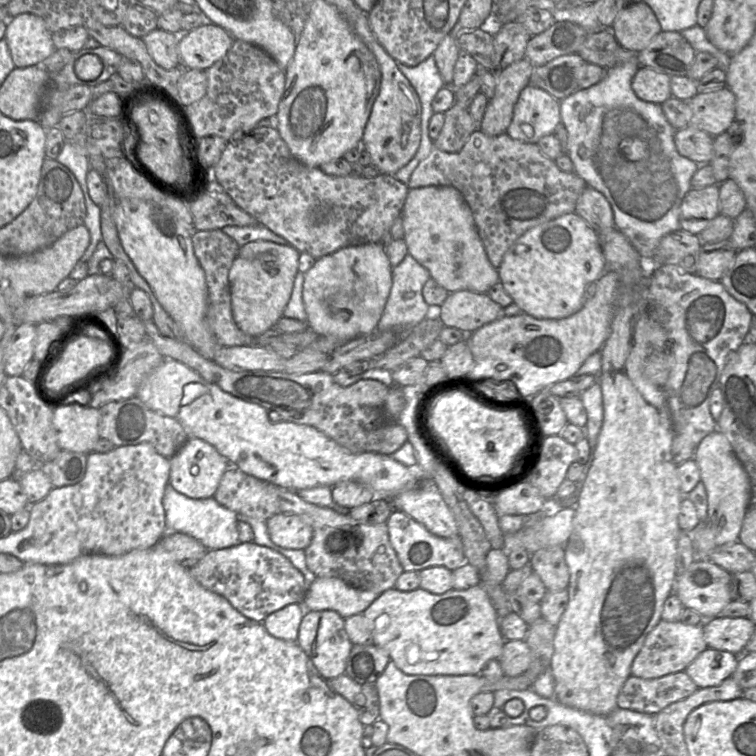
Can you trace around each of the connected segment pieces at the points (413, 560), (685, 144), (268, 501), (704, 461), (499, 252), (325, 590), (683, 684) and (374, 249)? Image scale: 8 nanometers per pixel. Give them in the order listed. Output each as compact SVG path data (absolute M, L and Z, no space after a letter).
M393 509L386 525L390 543L404 571L421 571L429 567L445 567L454 571L467 564L460 536L441 538L430 533L406 513Z
M691 124L676 130L674 141L678 152L698 165L709 163L713 157L714 137Z
M232 465L224 472L213 498L237 515L266 521L280 513L277 488L280 487L248 475Z
M718 430L709 433L696 446L695 462L707 494L707 516L691 533L697 558L706 558L717 546L738 540L742 522L751 499L751 483L730 443Z
M476 129L460 151L445 152L434 147L428 157L419 163L411 175L408 187L413 189L427 186L453 186L462 193L472 211L487 257L492 266L498 269L506 251L527 230L575 212L576 202L587 184L575 173L560 170L553 160L541 152L536 143L513 139L507 132L489 136Z
M316 577L307 589L302 605L306 611L331 610L345 619L363 613L379 595L354 588L339 578Z
M684 671L654 679L630 675L617 696L617 706L655 715L668 705L690 696L697 689L698 687Z
M379 243L343 247L316 260L305 273L303 303L307 325L317 335L332 335L348 342L377 330L392 287L392 270L386 251Z

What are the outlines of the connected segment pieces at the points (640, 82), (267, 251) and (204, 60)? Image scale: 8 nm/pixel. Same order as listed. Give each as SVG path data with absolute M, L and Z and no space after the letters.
M646 66L638 69L632 88L638 98L661 106L672 97L670 76Z
M257 240L239 248L229 270L228 279L231 292L233 319L246 334L257 337L283 316L291 297L298 270L300 252L290 244Z
M209 21L181 33L178 41L180 67L205 70L223 58L234 41L224 28Z

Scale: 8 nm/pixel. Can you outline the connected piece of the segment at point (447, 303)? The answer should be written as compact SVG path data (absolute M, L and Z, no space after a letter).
M467 290L449 293L439 307L432 308L432 315L437 315L444 327L456 328L464 333L473 333L505 316L504 308L487 293Z

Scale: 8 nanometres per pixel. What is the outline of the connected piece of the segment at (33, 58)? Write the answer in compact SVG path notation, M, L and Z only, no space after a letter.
M30 13L10 18L5 40L16 68L41 64L55 47L45 21Z

